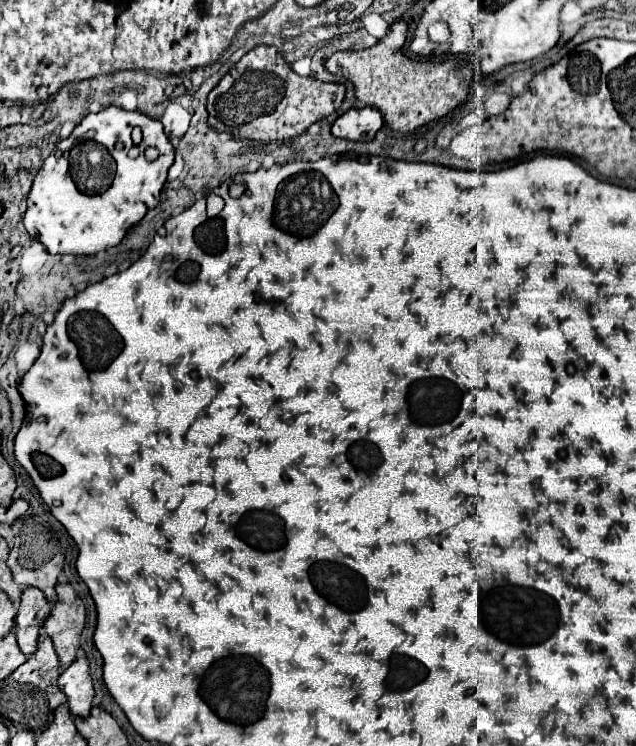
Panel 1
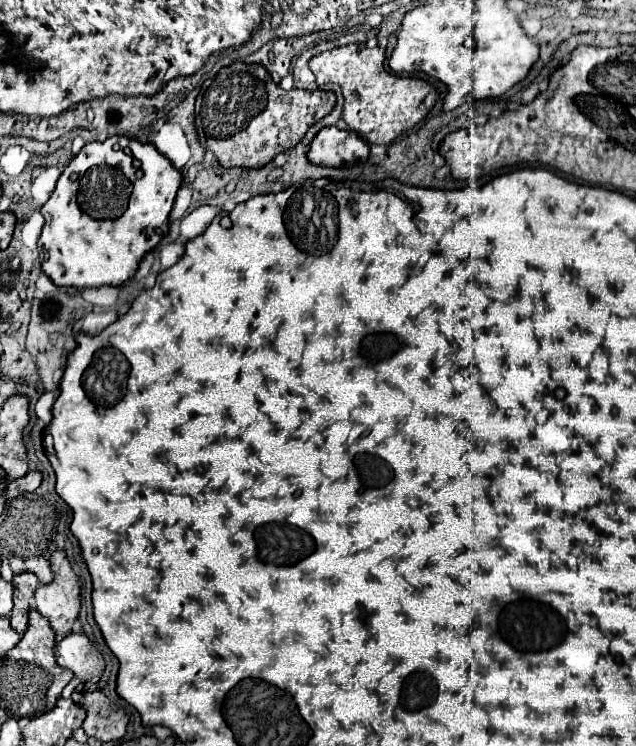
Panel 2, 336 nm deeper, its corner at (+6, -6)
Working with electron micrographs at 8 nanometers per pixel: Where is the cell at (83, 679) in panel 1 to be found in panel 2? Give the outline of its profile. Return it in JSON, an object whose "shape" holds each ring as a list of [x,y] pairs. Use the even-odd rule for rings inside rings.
{"shape":[[[71,633],[57,643],[57,663],[87,685],[95,685],[105,671],[101,653],[89,643],[85,633]]]}

